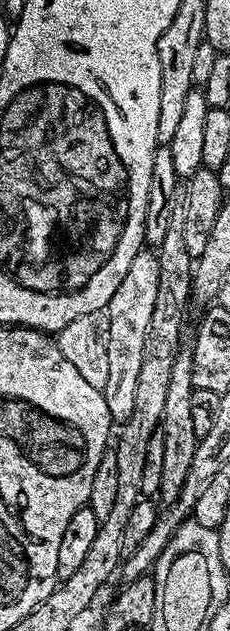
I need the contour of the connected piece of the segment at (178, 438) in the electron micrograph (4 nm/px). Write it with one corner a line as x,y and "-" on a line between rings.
183,345
177,350
175,365
171,365
171,386
167,389
167,398
163,408
160,431
163,433
163,477
159,499
162,504
174,503
179,497
183,481
191,470
191,461
195,457
197,448
197,434
193,428
193,415
191,413
191,393
193,386
193,349
192,346

